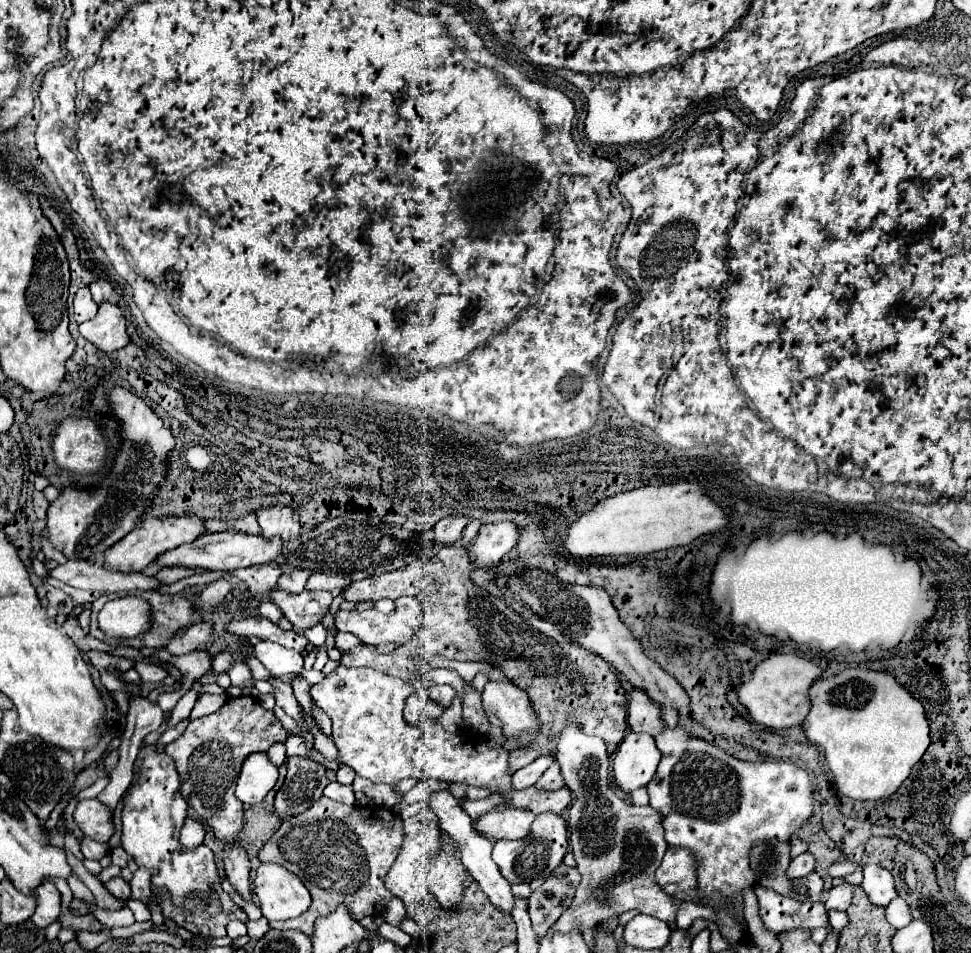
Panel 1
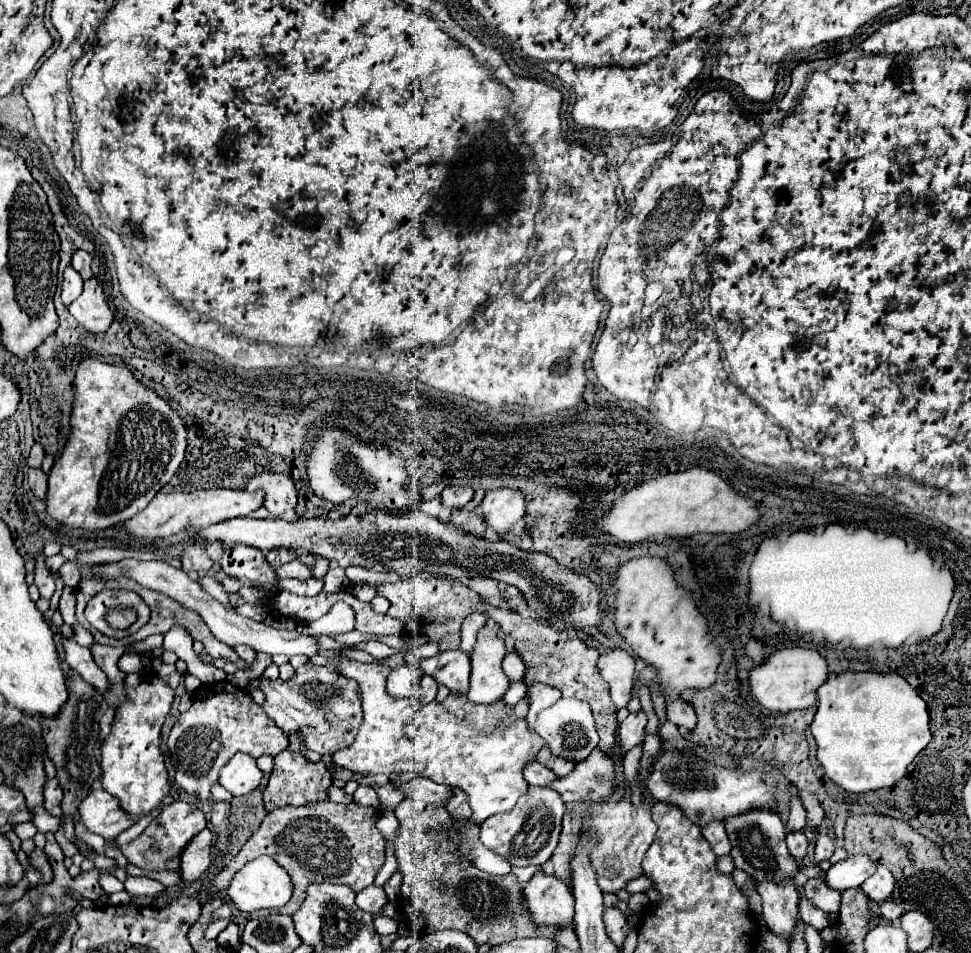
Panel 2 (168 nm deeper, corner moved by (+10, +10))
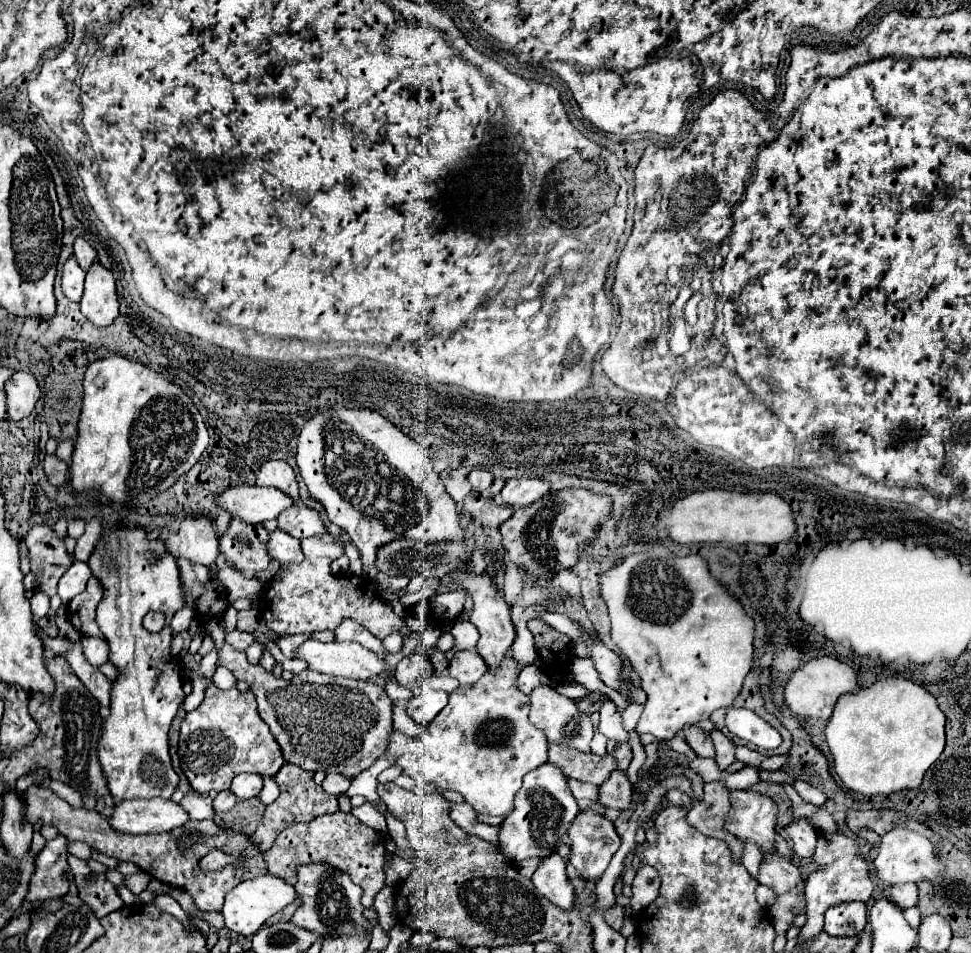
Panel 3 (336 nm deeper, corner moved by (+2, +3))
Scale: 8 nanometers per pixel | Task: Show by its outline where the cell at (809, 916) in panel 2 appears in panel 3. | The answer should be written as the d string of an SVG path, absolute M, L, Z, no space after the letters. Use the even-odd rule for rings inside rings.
M843 903L827 909L825 913L825 933L829 935L857 935L867 925L865 903Z

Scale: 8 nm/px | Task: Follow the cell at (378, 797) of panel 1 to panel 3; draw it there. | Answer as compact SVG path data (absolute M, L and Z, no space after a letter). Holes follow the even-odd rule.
M451 803L451 819L461 827L465 829L467 833L471 835L477 835L485 841L491 841L491 843L497 843L497 827L491 827L491 825L485 825L485 823L479 823L477 817L475 817L475 809L469 805L469 803Z

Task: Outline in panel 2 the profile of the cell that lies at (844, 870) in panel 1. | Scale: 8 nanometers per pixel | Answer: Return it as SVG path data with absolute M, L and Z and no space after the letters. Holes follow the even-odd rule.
M821 828L819 834L817 834L817 846L815 846L815 862L821 862L821 860L829 860L831 854L833 854L835 846L833 846L833 840L827 836L827 830Z

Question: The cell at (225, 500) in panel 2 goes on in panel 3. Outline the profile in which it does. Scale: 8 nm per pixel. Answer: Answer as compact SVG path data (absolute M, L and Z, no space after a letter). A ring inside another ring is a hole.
M231 487L217 495L215 505L241 521L263 523L267 519L277 519L283 509L293 505L293 499L271 487Z

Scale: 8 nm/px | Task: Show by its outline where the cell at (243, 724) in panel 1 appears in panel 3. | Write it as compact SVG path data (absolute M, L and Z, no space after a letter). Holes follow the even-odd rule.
M215 685L207 687L203 703L181 721L179 757L191 789L201 795L207 795L213 789L229 789L237 773L249 771L259 775L275 775L285 763L275 737L257 713L253 693L241 693L237 689L221 691Z

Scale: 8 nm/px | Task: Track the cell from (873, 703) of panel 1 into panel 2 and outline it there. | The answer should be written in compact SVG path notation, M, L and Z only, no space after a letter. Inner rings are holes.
M845 672L831 676L819 690L819 708L811 724L811 732L817 742L817 760L821 762L825 774L845 788L847 792L869 792L877 788L889 788L899 782L913 758L931 742L929 730L929 710L925 700L915 692L915 688L899 674L877 674L877 672Z

